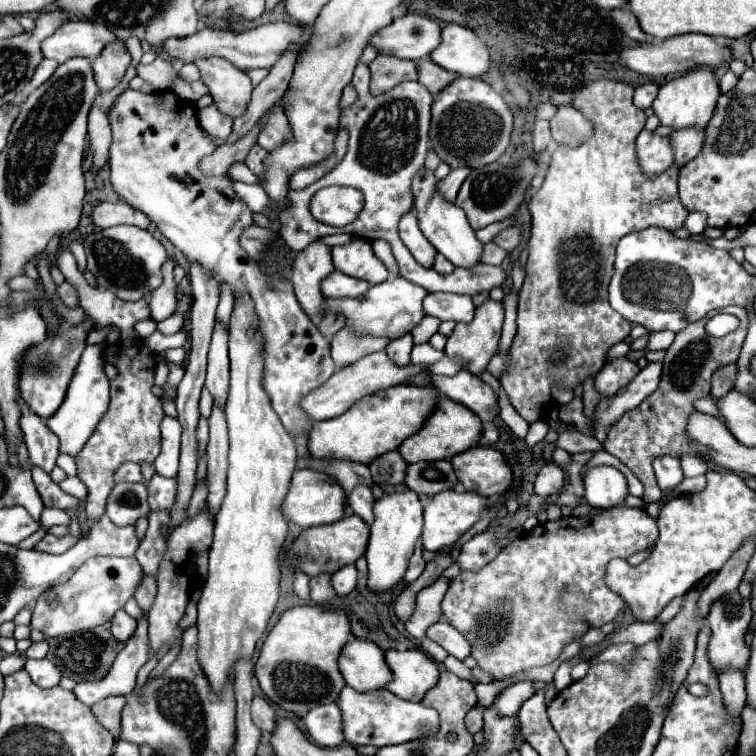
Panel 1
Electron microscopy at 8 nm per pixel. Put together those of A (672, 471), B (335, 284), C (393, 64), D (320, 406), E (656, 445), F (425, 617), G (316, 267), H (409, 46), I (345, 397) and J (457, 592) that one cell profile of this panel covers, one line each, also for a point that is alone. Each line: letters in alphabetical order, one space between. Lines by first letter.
A
B
C
D I
E
F
G
H
J

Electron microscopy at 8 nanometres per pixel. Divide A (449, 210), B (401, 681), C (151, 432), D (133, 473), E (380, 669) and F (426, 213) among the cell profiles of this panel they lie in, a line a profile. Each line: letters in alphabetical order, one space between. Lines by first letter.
A F
B
C
D
E

